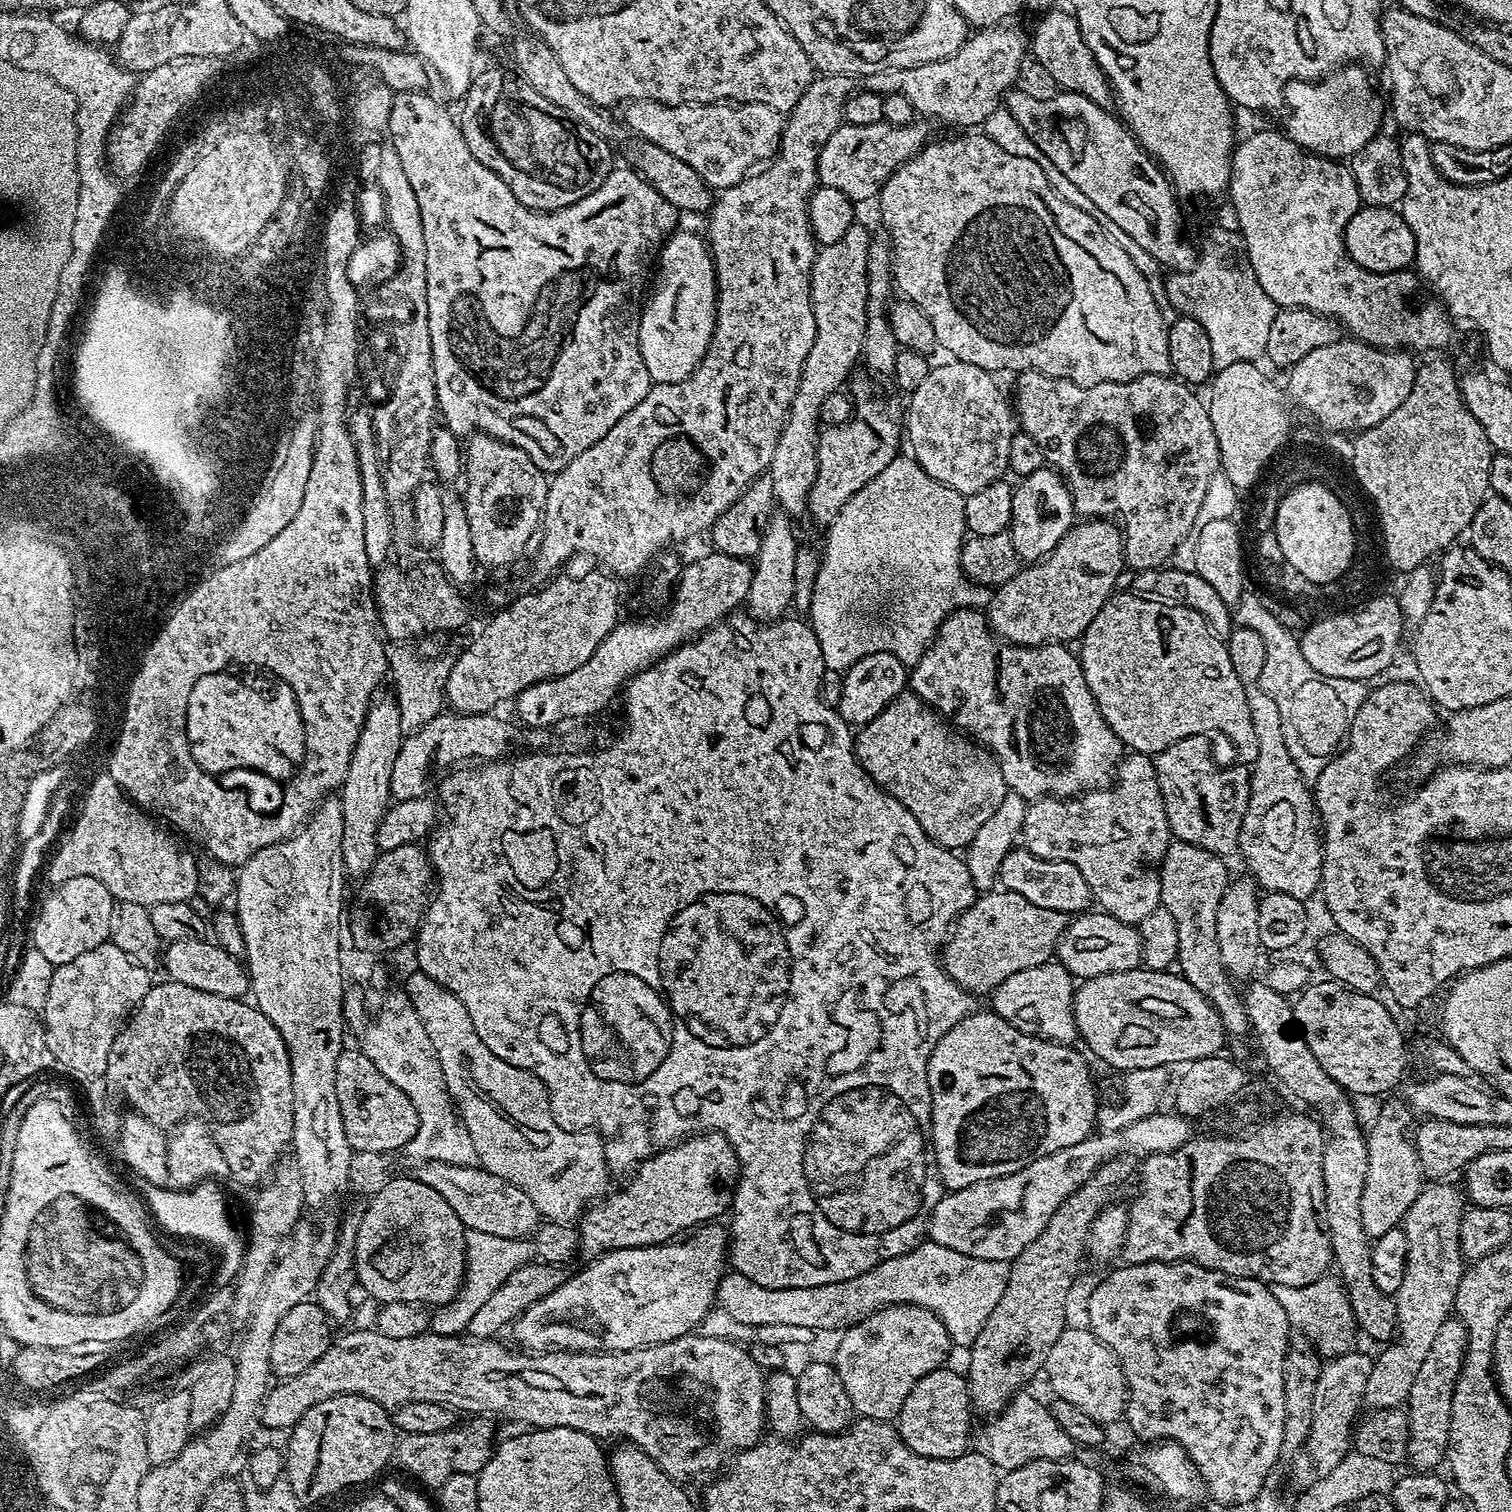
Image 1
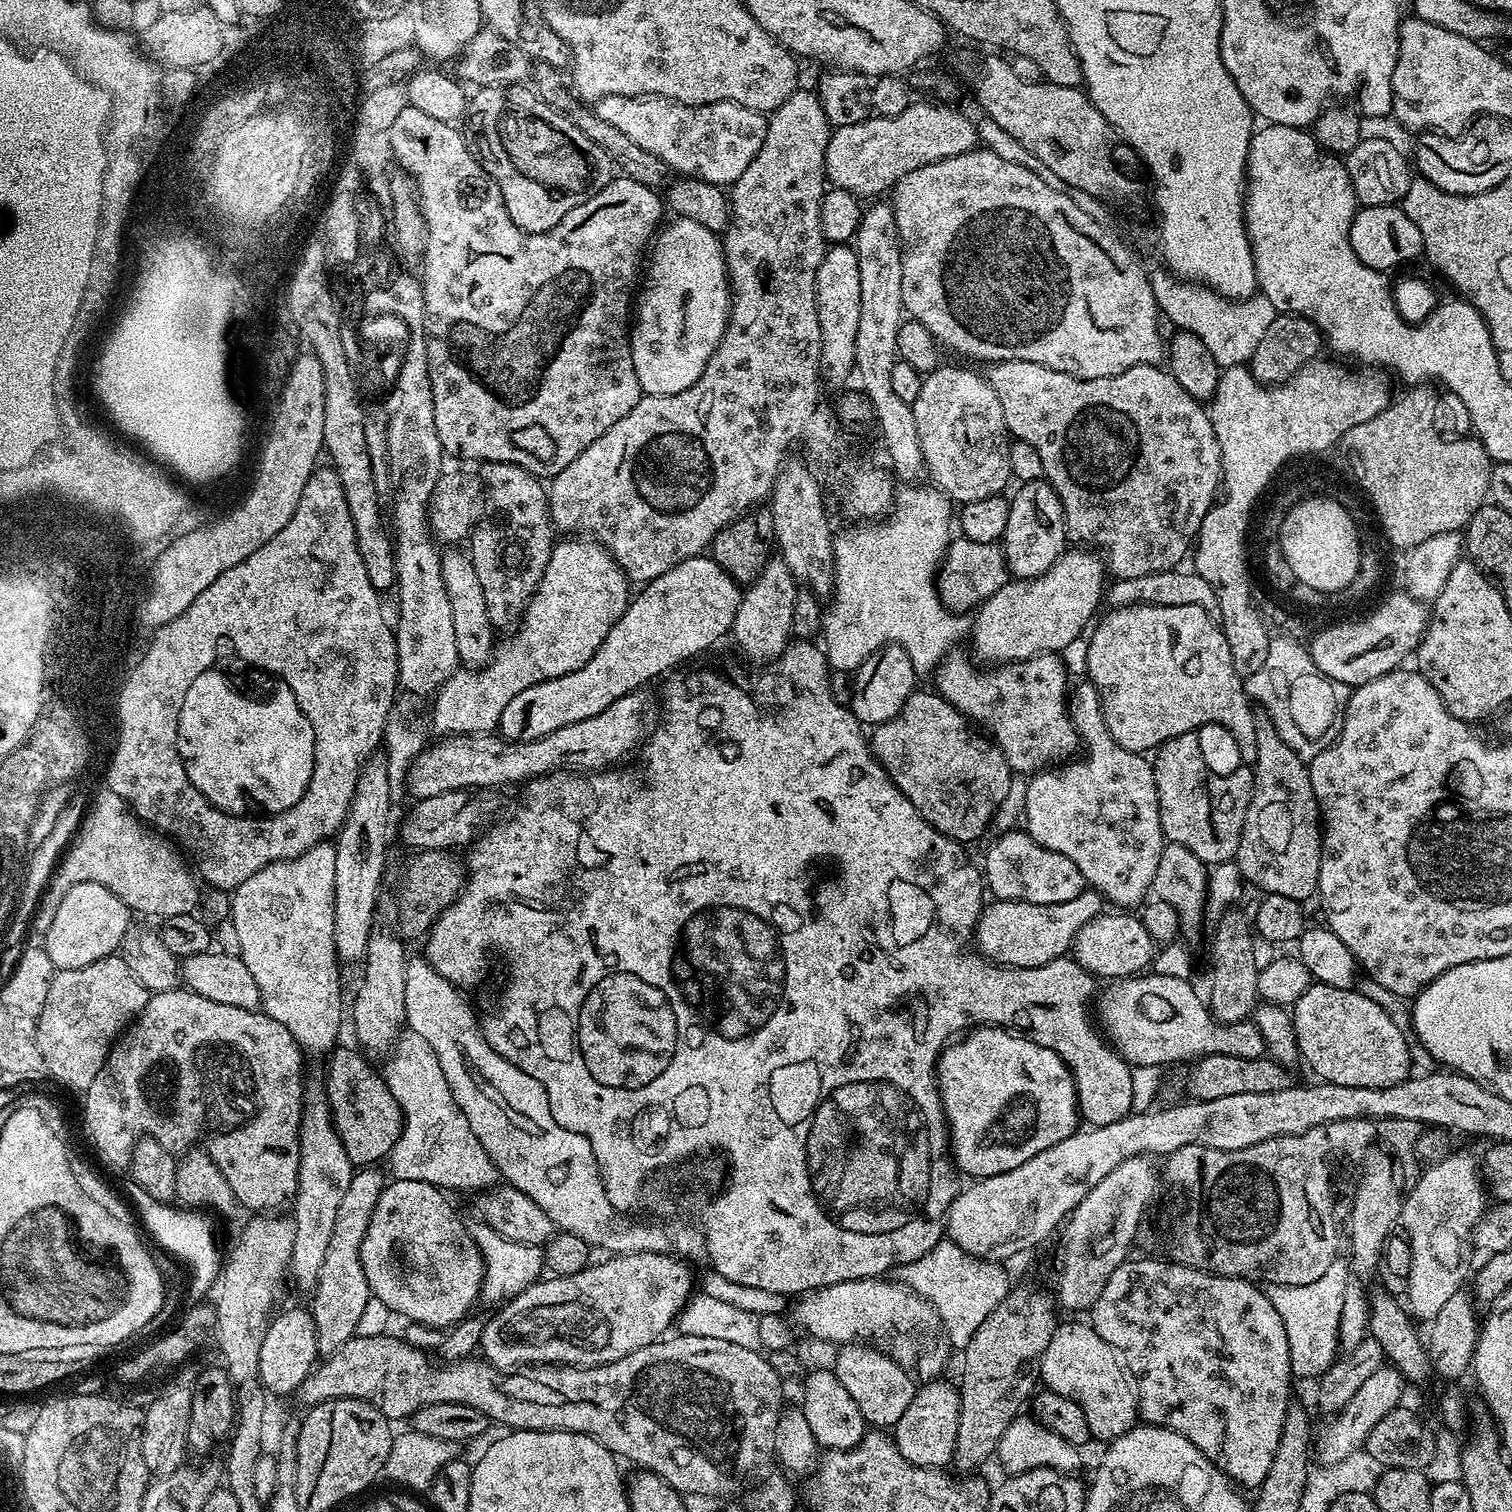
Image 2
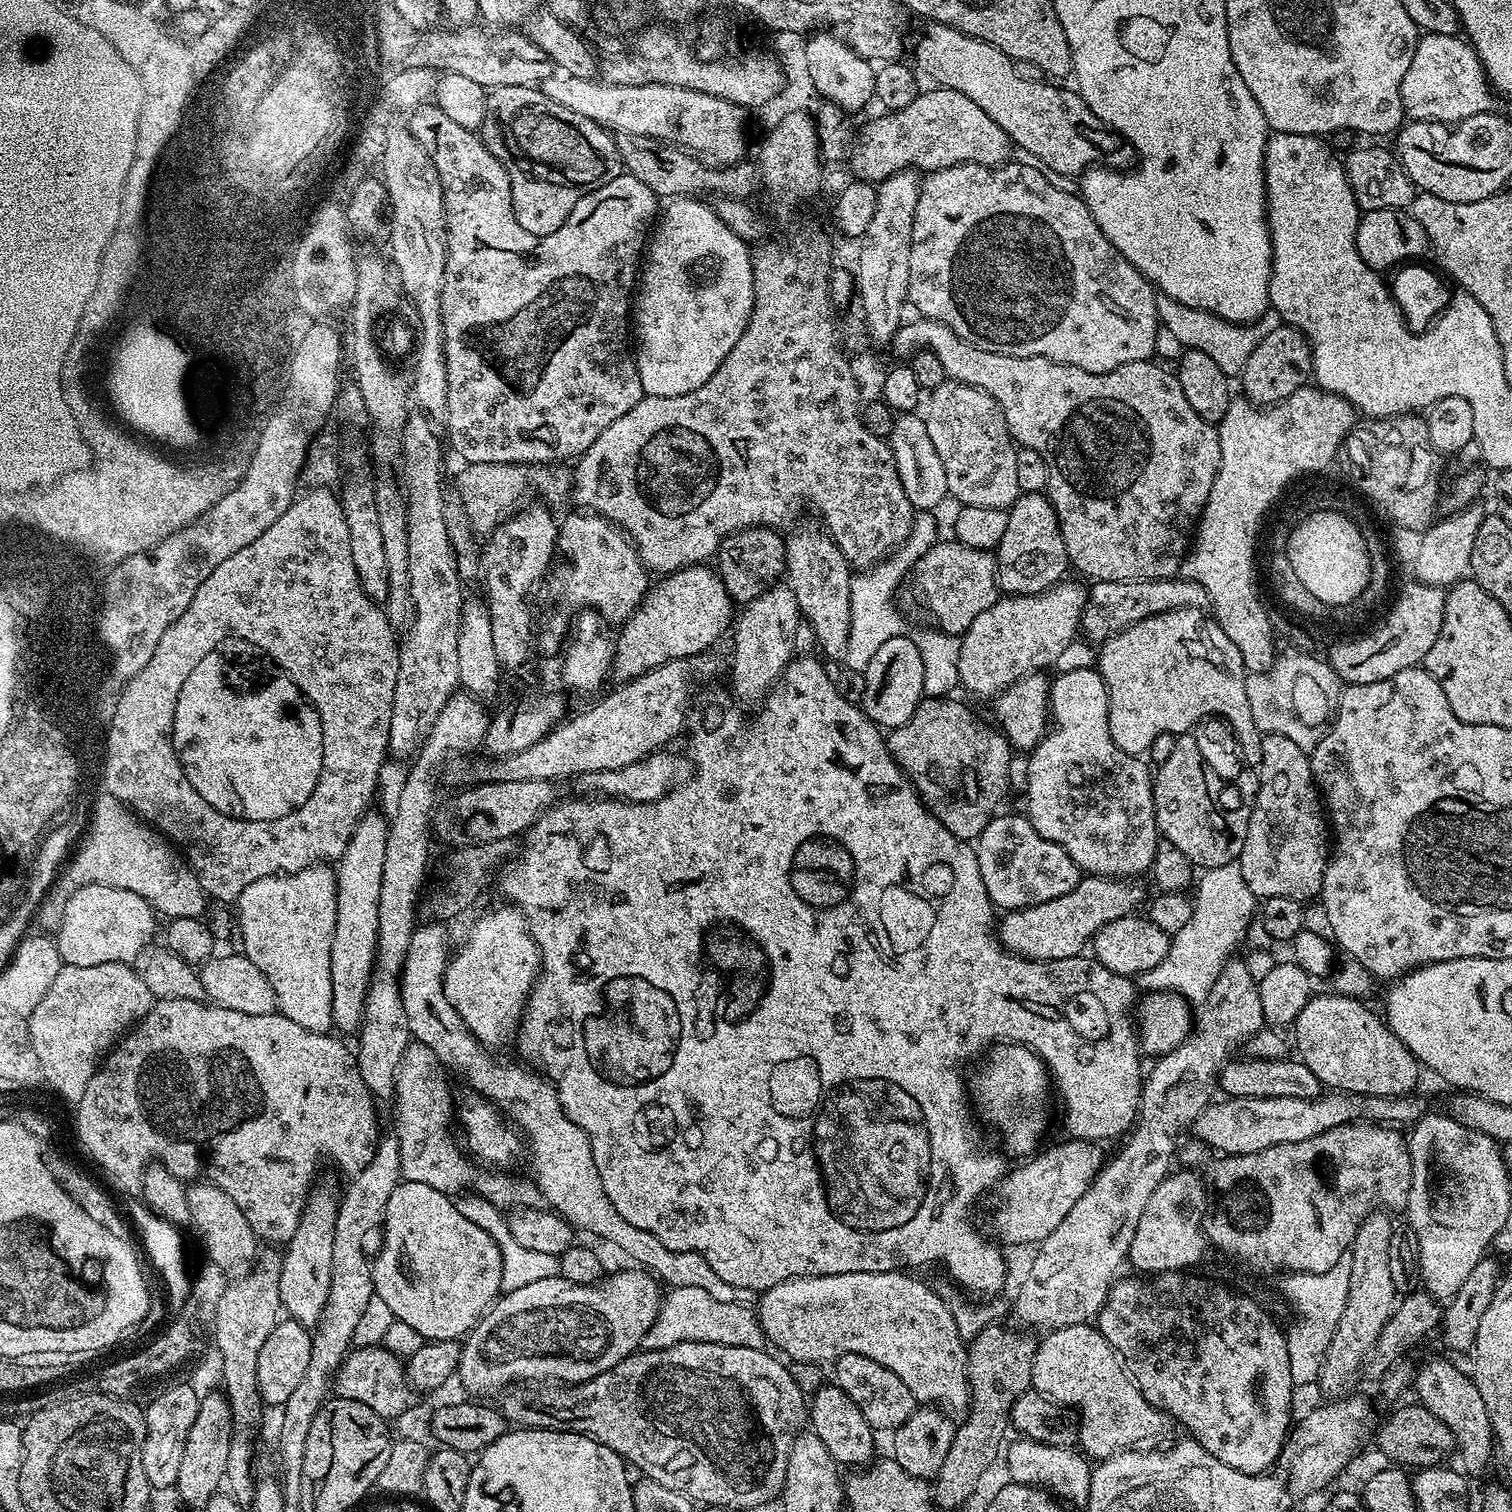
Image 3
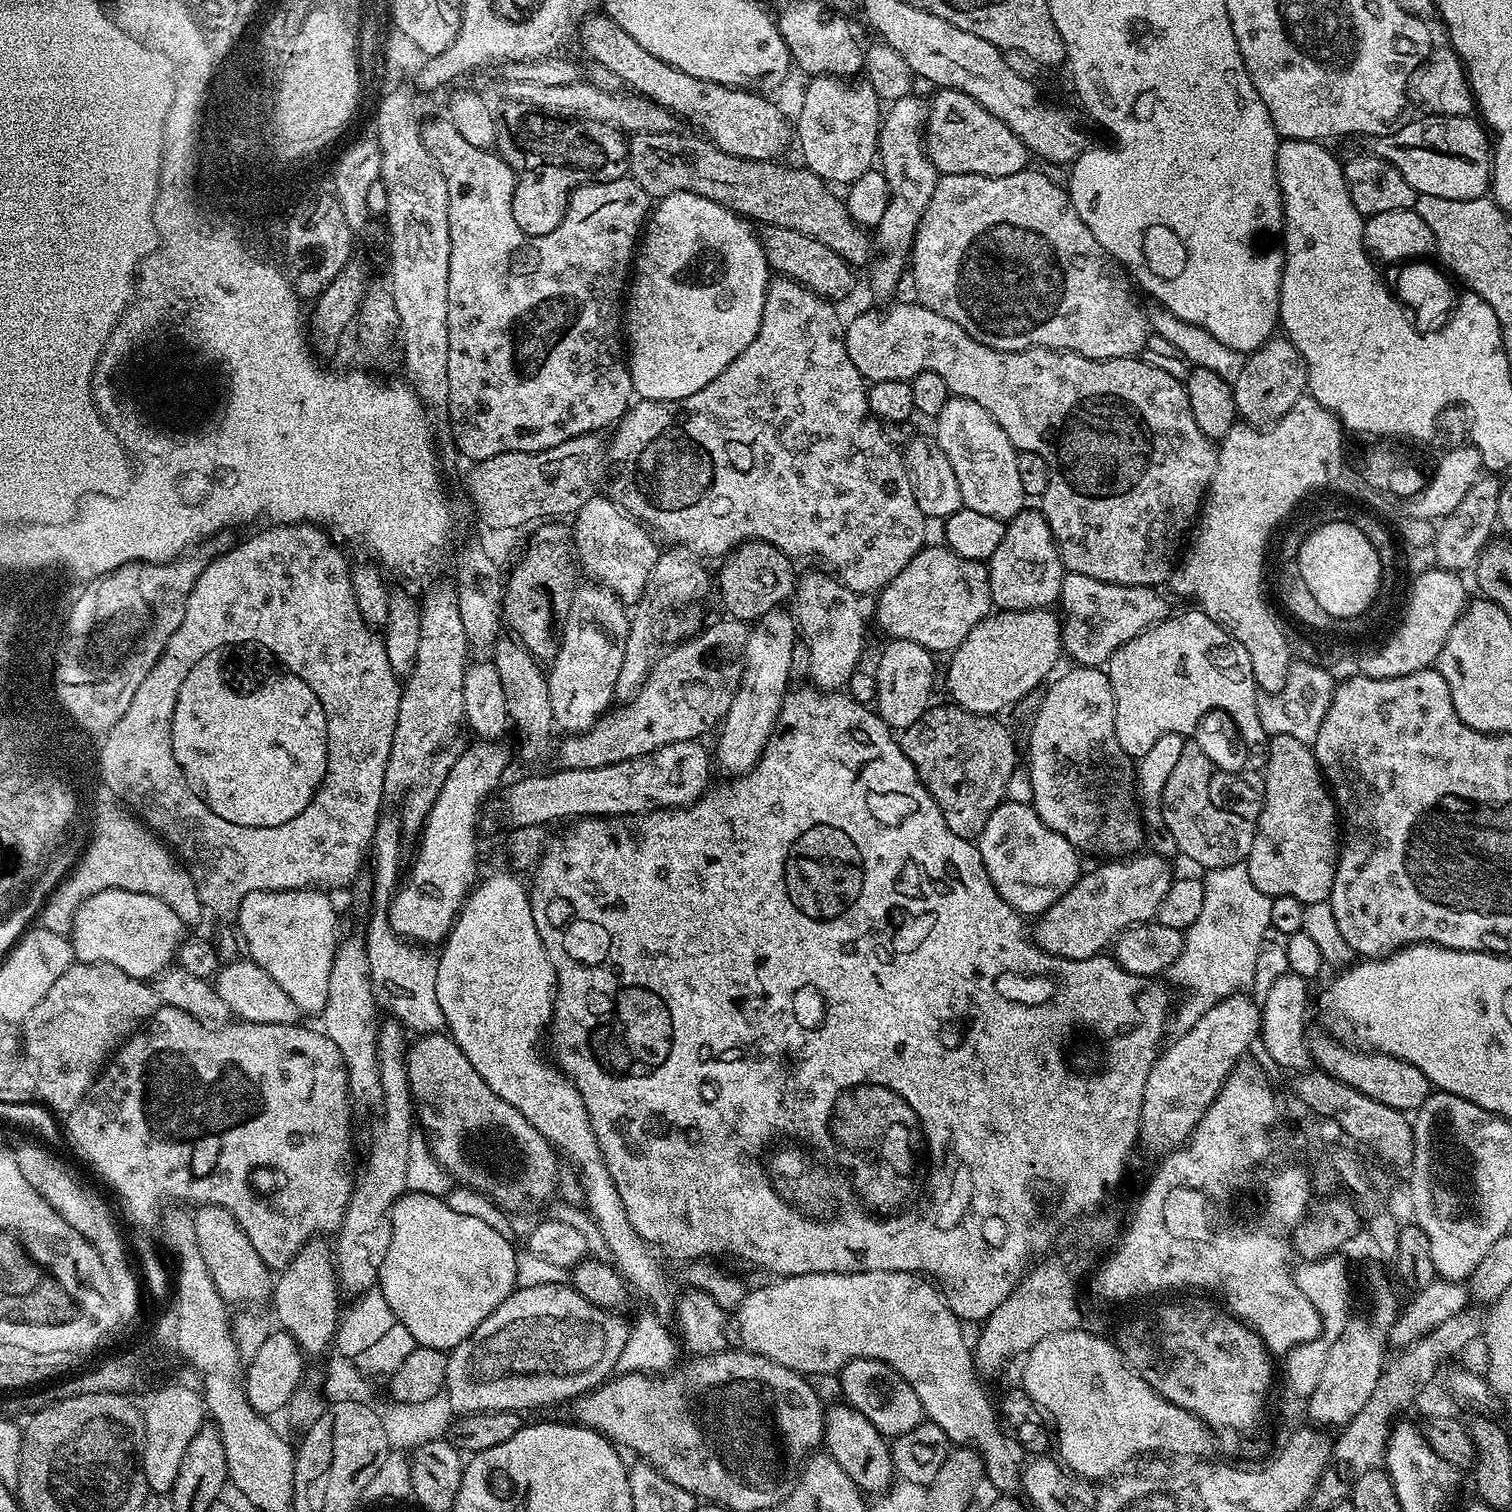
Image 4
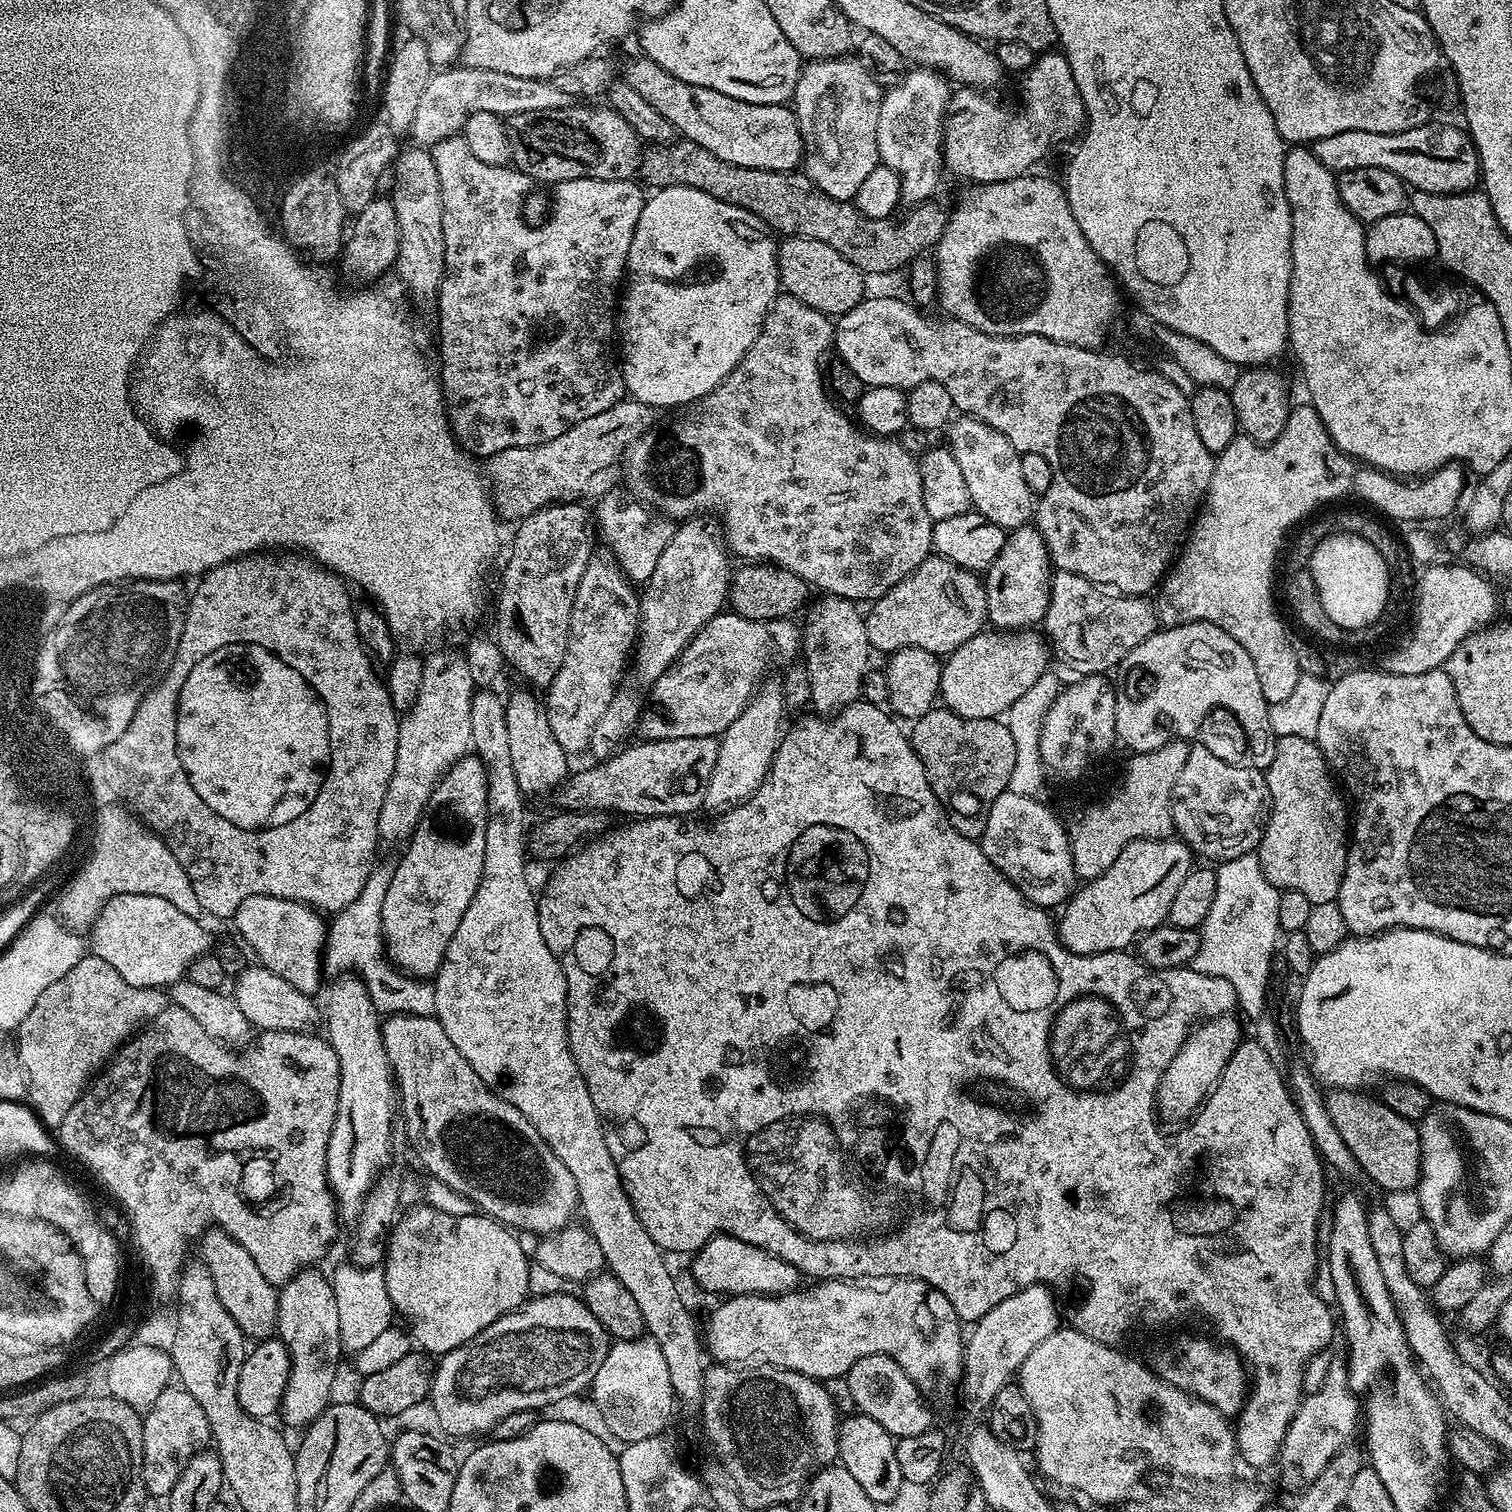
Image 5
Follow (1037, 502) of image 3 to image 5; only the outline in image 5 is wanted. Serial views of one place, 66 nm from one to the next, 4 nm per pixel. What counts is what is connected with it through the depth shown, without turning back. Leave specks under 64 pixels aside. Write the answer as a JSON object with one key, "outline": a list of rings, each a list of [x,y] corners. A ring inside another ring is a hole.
{"outline":[[[1031,523],[1005,535],[998,558],[983,573],[988,607],[987,623],[996,630],[1028,630],[1039,625],[1046,614],[1052,585],[1052,560],[1042,534]]]}

